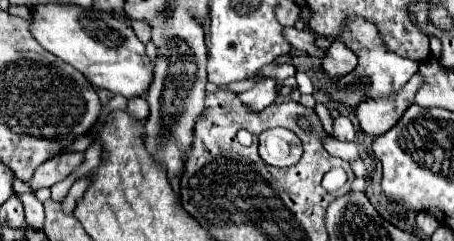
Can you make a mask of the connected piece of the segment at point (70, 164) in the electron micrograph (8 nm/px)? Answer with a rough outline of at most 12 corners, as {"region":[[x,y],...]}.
{"region":[[66,153],[38,165],[32,191],[66,179],[84,153]]}

